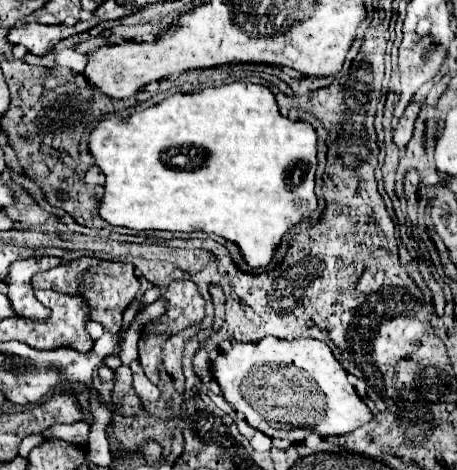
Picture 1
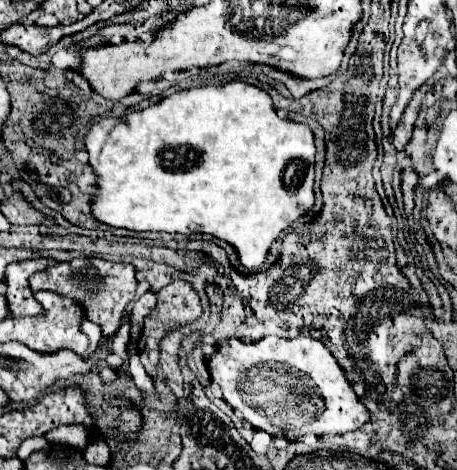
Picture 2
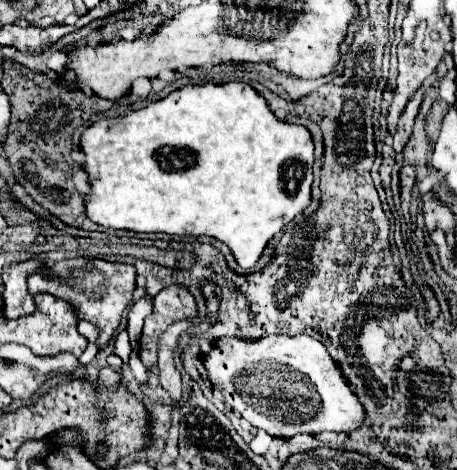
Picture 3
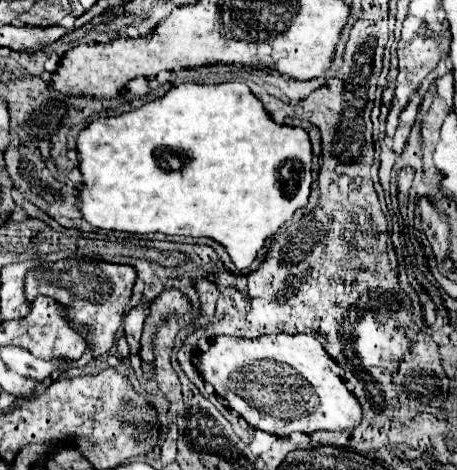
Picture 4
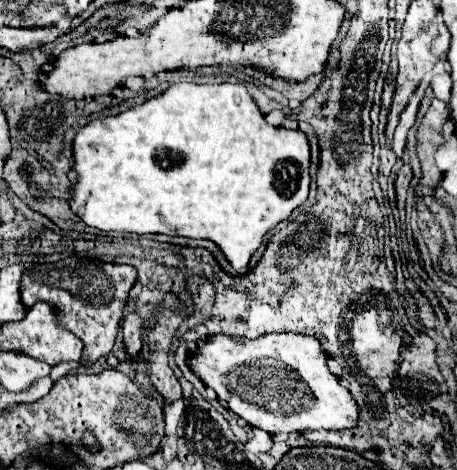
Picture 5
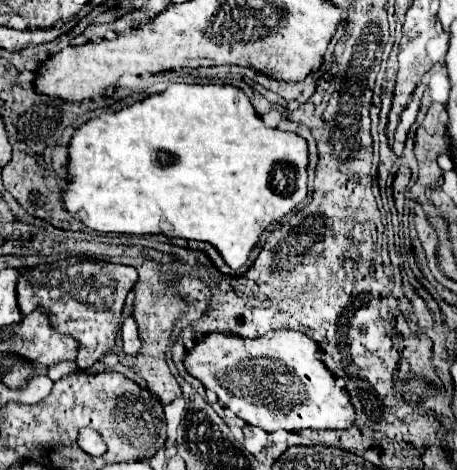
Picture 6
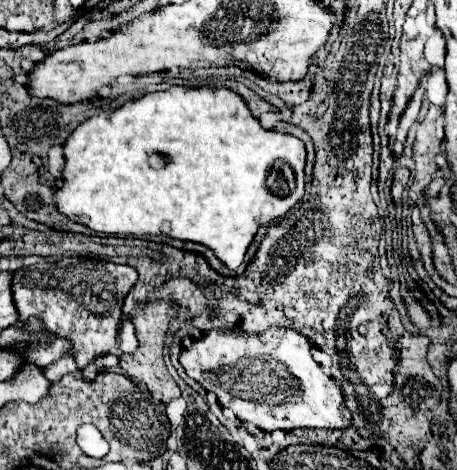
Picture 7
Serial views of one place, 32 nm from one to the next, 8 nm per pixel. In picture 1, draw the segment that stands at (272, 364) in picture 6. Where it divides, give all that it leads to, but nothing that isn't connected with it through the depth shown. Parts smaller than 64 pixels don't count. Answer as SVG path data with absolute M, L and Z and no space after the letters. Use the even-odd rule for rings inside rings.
M268 336L256 344L232 340L228 350L220 350L212 362L212 376L222 388L226 402L256 430L302 442L310 434L340 436L372 420L370 408L356 394L346 370L330 348L314 338L280 340Z

